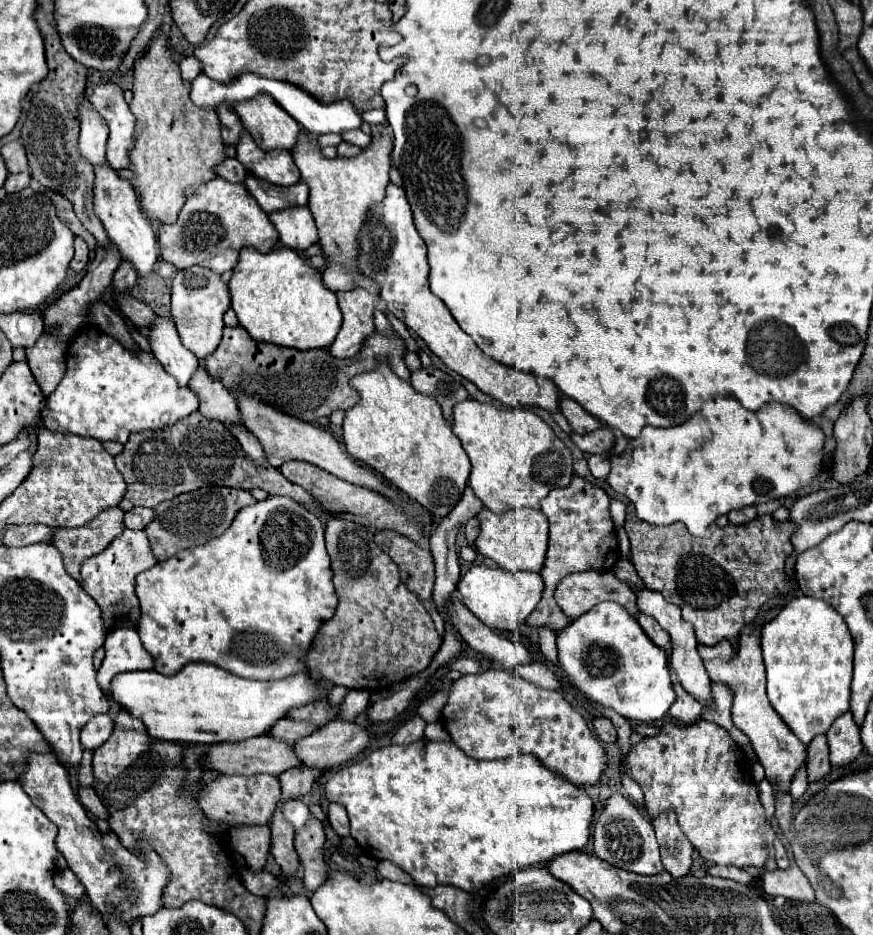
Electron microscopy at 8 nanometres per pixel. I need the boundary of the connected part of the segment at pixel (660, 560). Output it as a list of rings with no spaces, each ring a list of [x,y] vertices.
[[[765,515],[745,525],[727,525],[725,529],[713,525],[709,537],[689,535],[683,523],[657,527],[645,521],[637,521],[635,525],[625,523],[625,531],[631,541],[631,563],[645,587],[659,591],[669,603],[677,605],[683,611],[683,619],[695,625],[697,641],[703,645],[715,645],[723,639],[737,645],[741,629],[753,623],[765,601],[783,595],[787,603],[797,595],[797,583],[791,583],[791,579],[785,575],[785,559],[793,553],[791,535],[795,533],[793,523],[789,521],[777,523],[771,515]]]

